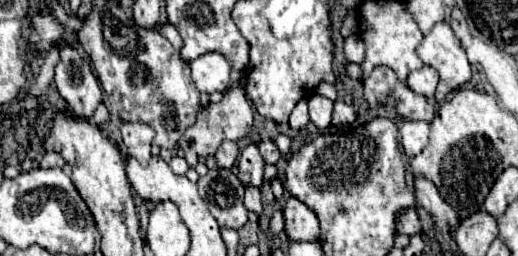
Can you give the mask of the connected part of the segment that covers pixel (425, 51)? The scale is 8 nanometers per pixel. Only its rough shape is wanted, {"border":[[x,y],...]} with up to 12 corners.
{"border":[[447,22],[423,38],[417,54],[441,76],[439,104],[471,80],[471,64]]}

